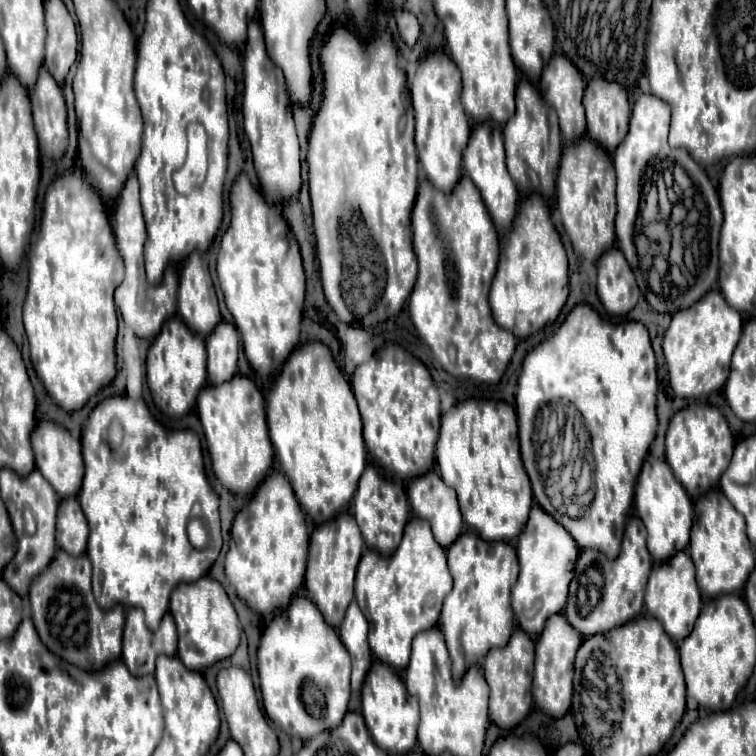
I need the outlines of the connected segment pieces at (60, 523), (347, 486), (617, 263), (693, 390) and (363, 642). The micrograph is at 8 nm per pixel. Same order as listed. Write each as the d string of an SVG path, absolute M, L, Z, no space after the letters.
M62 498L56 514L56 544L68 554L84 554L88 540L88 522L78 500Z
M304 342L284 362L266 396L266 422L282 472L316 524L342 512L366 466L362 420L352 388L324 342Z
M612 246L598 258L596 288L600 302L610 314L622 316L636 306L640 290L630 264L618 246Z
M710 290L696 302L696 306L676 312L662 342L674 394L682 398L700 398L720 390L728 378L728 366L732 350L740 338L740 330L740 312L732 308L718 290Z
M356 600L350 602L338 634L352 656L352 690L360 694L360 682L364 682L364 674L372 662L372 650L368 646L368 620Z

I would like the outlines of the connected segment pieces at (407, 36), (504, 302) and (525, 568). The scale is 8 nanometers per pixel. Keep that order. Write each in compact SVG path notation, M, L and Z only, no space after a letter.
M402 10L402 12L396 12L396 20L398 20L398 30L400 30L400 36L402 40L408 44L408 46L414 46L416 40L418 40L418 34L420 34L420 26L418 26L418 20Z
M542 194L526 196L514 222L502 238L498 270L492 280L492 314L496 322L526 338L556 320L568 298L568 256L558 230L550 220L550 210Z
M534 504L530 510L530 520L518 536L516 550L520 560L520 576L512 588L512 610L518 626L536 638L540 630L544 630L544 622L552 614L562 612L566 604L574 562L578 558L578 546L560 522Z

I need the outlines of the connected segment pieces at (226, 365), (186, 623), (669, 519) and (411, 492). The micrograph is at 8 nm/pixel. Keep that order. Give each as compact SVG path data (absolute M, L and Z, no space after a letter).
M220 320L206 338L208 350L208 382L220 384L236 374L236 362L240 352L238 330L232 322Z
M210 576L176 586L170 598L170 614L178 626L178 658L188 670L204 670L214 662L232 656L238 648L240 626L236 610L222 584Z
M648 454L636 480L634 504L636 504L638 516L642 518L648 530L648 550L654 560L666 560L676 550L686 548L690 538L690 526L692 526L692 500L686 494L684 486L676 482L676 476L672 474L666 460L654 458L652 454Z
M436 470L408 482L408 500L414 516L430 522L436 542L448 548L462 532L462 514L456 492L444 484Z

